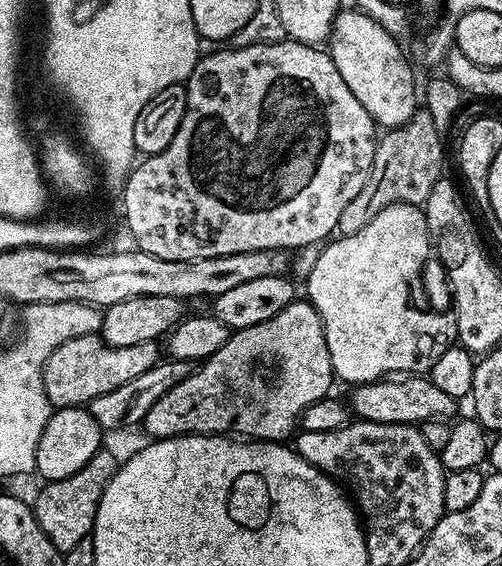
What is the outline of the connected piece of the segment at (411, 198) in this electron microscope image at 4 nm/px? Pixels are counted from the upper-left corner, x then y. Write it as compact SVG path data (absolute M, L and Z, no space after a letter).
M418 108L408 122L389 129L379 135L374 152L374 164L370 164L370 172L366 176L366 184L362 184L362 192L346 204L342 216L338 216L336 230L347 236L354 232L362 232L382 208L394 204L410 204L423 207L427 202L434 184L442 176L440 170L444 166L444 142L442 131L434 124L434 116L426 108Z

